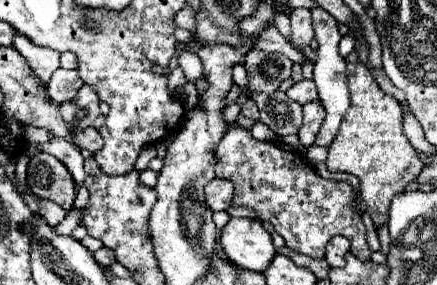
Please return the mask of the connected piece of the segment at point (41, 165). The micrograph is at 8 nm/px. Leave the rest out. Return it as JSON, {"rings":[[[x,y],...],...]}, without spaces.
{"rings":[[[46,152],[34,156],[28,164],[28,186],[30,190],[46,198],[64,210],[70,210],[76,198],[76,184],[72,184],[72,176],[68,176],[68,168],[60,164],[54,156]]]}

